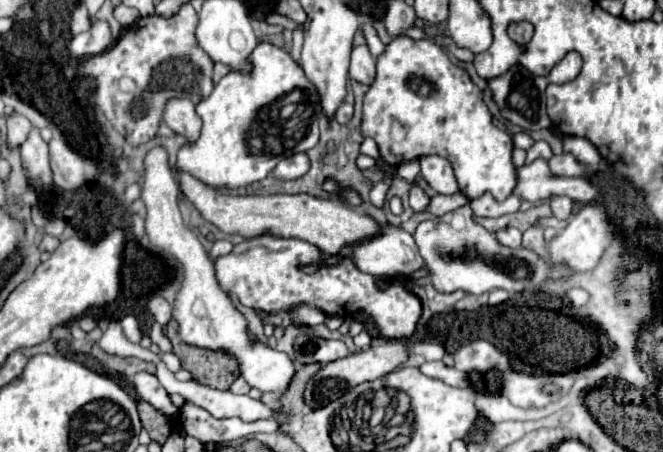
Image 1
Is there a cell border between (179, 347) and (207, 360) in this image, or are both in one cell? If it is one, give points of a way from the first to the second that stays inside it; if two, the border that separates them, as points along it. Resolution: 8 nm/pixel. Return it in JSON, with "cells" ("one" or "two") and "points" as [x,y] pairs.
{"cells":"one","points":[[193,357]]}

